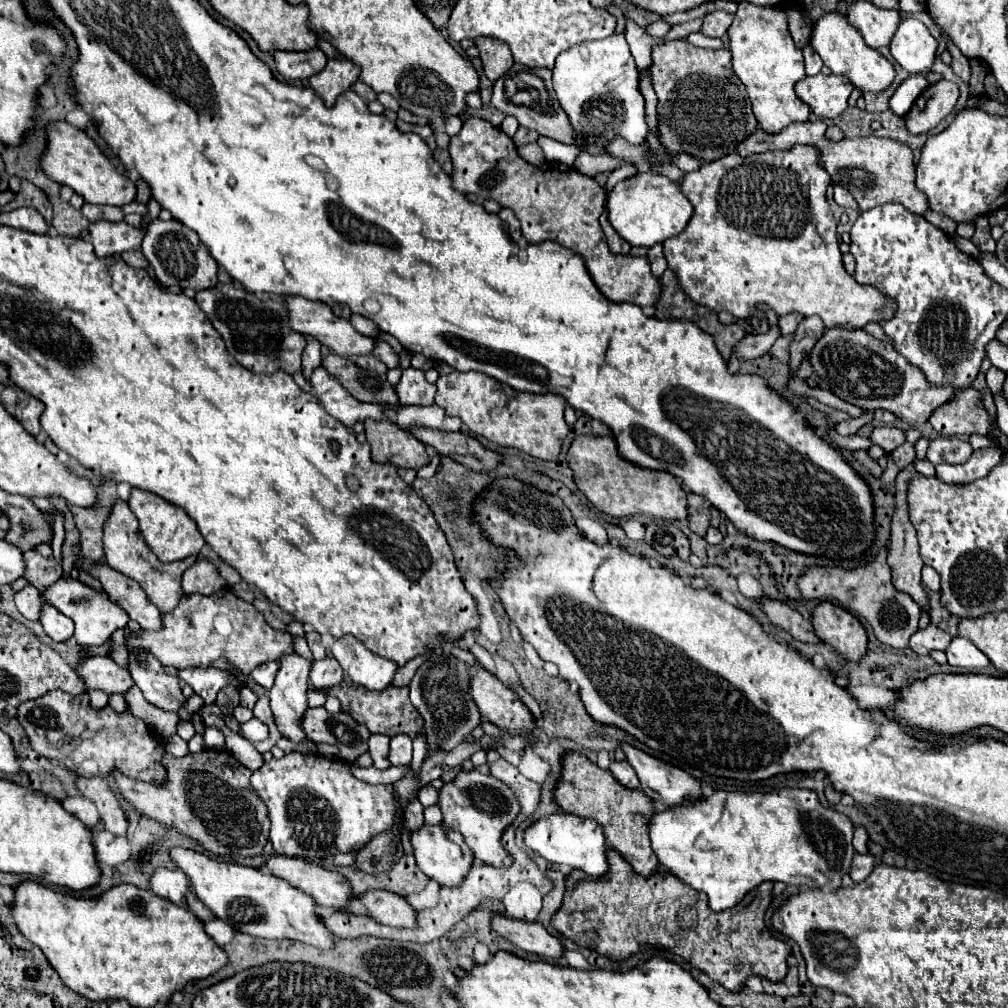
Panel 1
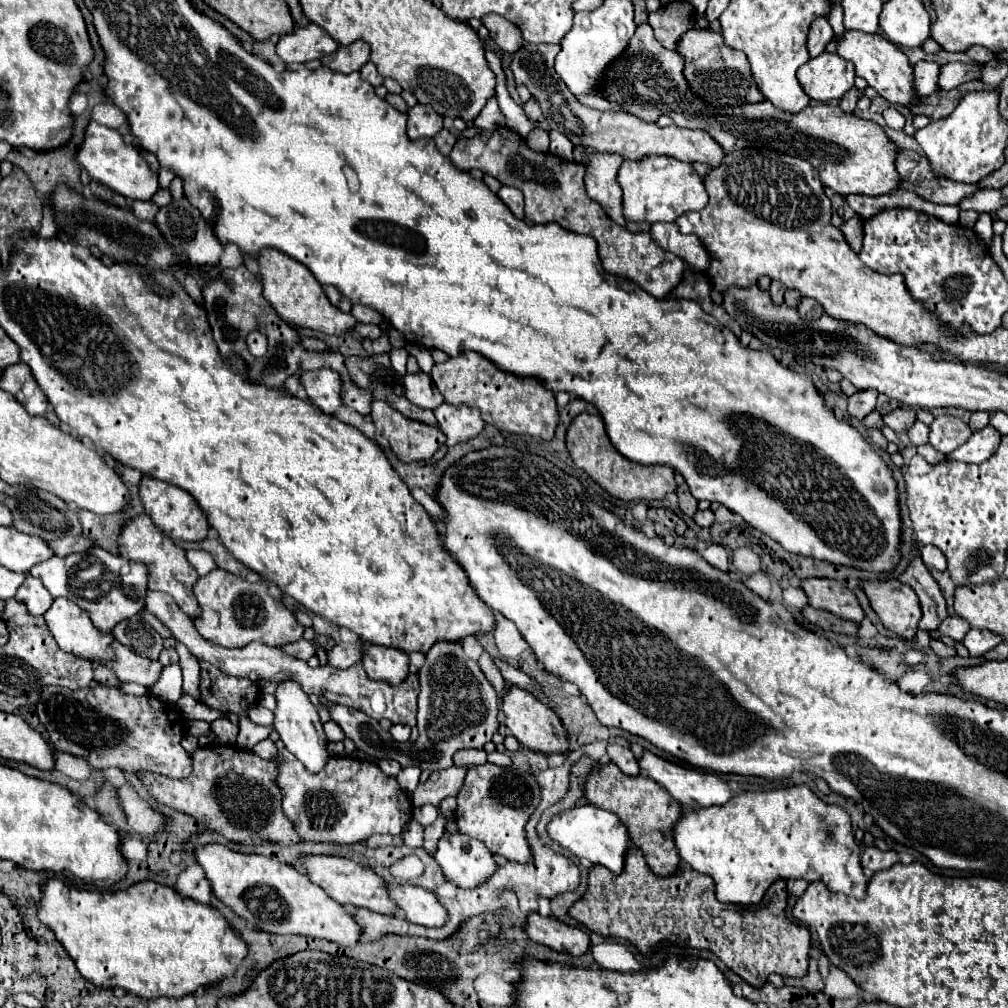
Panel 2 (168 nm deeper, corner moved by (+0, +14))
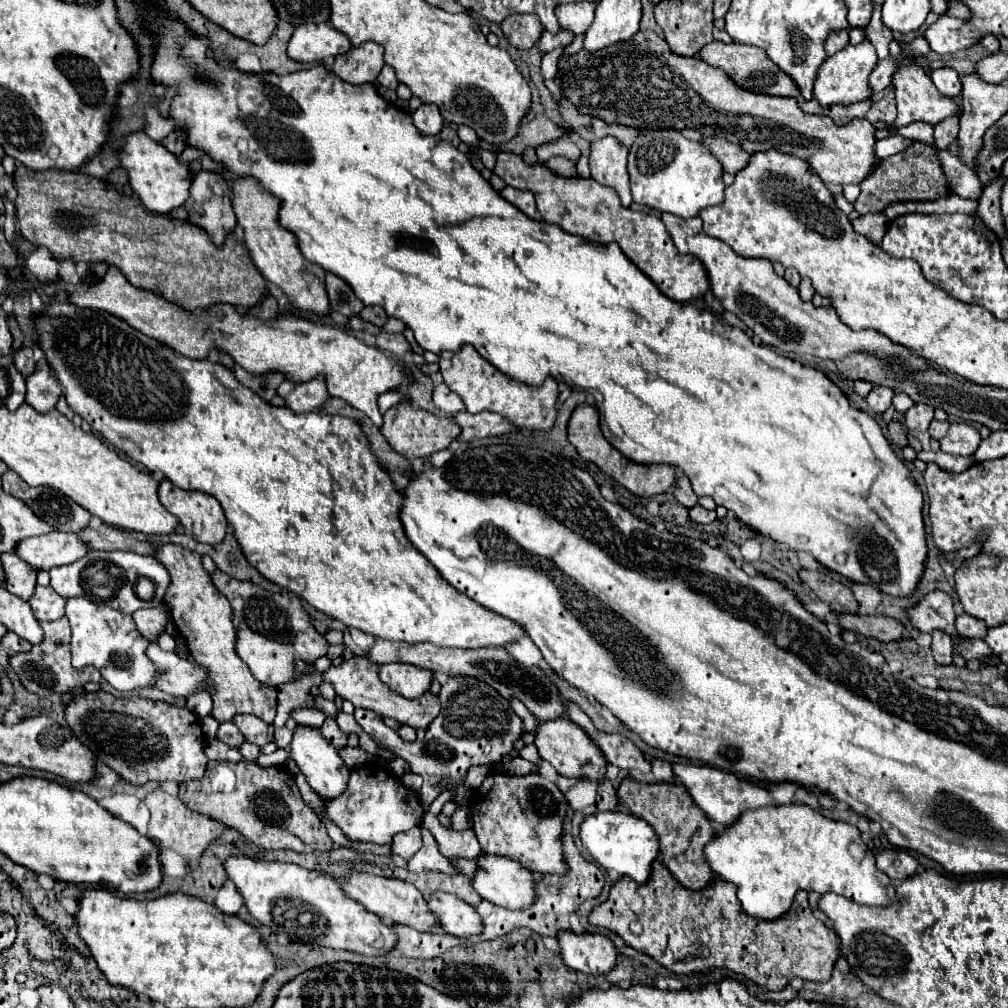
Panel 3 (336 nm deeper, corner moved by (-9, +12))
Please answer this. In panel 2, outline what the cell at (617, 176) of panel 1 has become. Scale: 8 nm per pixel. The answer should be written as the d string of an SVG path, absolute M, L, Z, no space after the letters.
M594 152L586 160L586 192L592 200L600 202L600 206L606 210L606 214L620 226L626 224L622 216L622 190L616 180L616 172L622 164L622 158L618 154L606 154L606 152Z

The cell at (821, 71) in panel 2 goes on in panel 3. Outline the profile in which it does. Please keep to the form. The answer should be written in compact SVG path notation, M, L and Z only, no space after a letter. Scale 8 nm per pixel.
M863 40L857 46L845 46L837 54L825 58L825 62L817 70L817 80L813 86L813 96L819 104L853 104L869 98L869 74L875 68L877 54L869 40Z

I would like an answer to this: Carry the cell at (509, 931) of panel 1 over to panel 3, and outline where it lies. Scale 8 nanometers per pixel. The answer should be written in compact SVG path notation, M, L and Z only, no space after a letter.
M561 930L557 940L563 962L573 970L585 974L605 974L615 966L617 950L607 936Z

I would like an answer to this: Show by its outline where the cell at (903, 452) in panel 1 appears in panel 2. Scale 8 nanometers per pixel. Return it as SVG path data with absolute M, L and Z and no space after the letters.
M916 422L916 424L908 430L908 436L910 436L910 440L912 440L916 446L926 444L926 442L928 442L928 434L930 434L930 426L926 426L926 424L922 424L922 422Z

